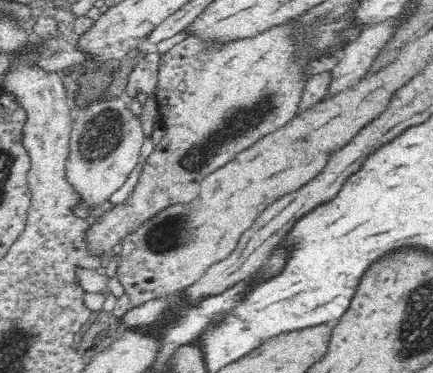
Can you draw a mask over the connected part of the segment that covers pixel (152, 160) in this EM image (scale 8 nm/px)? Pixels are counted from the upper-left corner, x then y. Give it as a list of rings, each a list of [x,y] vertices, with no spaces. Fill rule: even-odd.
[[[276,26],[254,39],[230,41],[218,49],[187,36],[161,57],[155,98],[159,112],[157,121],[165,129],[164,136],[158,144],[153,145],[152,152],[144,159],[137,183],[128,197],[122,203],[112,204],[110,209],[106,209],[85,229],[84,246],[91,257],[104,259],[115,245],[170,205],[188,204],[196,200],[201,181],[206,176],[224,167],[237,153],[248,149],[268,133],[280,129],[294,117],[307,79],[300,76],[299,70],[302,67],[292,65],[288,55],[288,27],[282,29]]]

